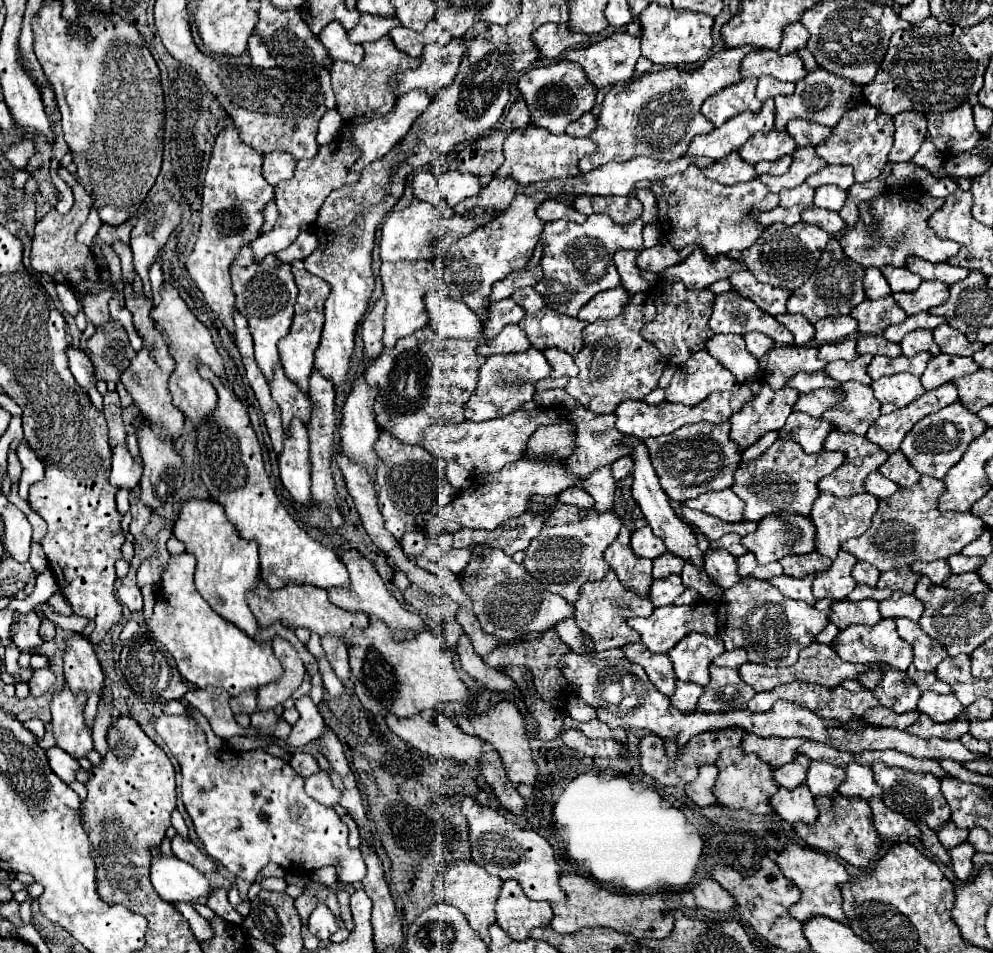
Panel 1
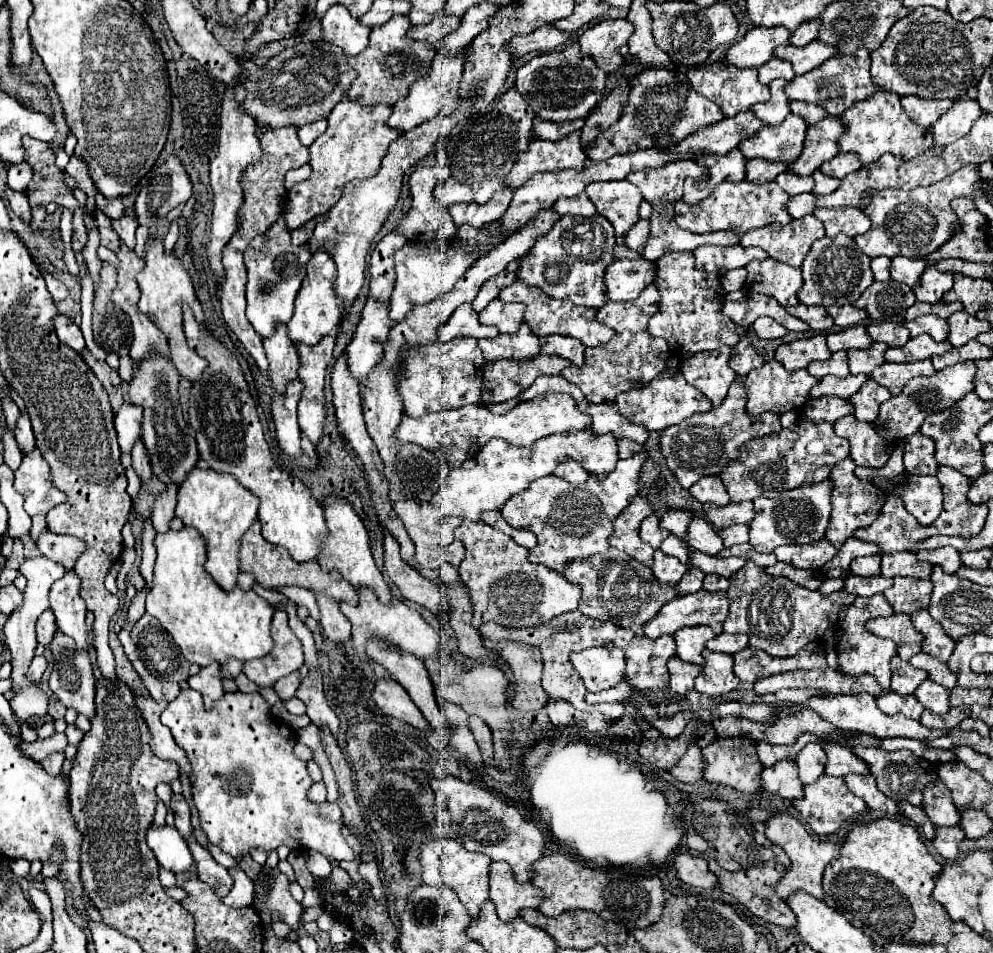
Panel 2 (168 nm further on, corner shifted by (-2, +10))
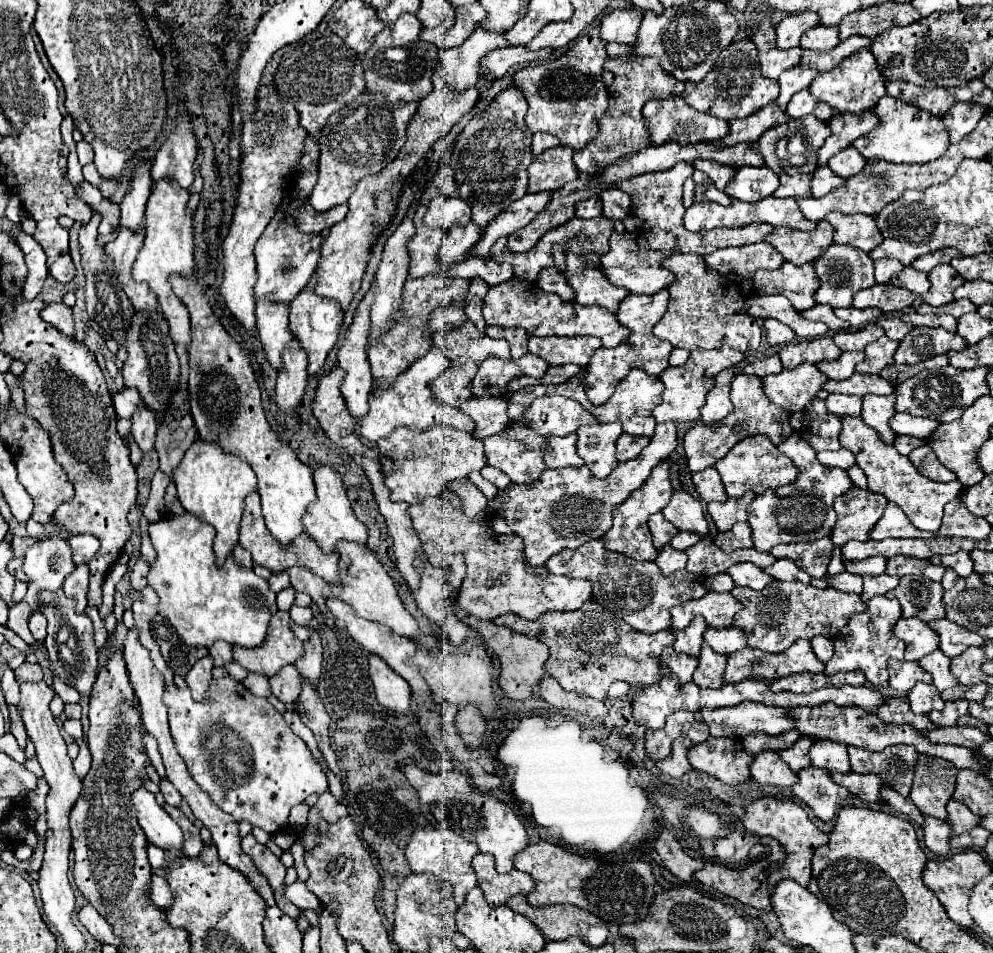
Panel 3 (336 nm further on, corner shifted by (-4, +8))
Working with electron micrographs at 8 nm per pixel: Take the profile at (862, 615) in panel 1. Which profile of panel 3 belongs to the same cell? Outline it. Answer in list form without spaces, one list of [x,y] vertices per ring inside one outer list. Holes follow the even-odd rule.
[[[888,597],[870,599],[868,609],[864,613],[854,613],[848,619],[848,625],[840,630],[834,639],[834,655],[826,663],[824,673],[834,675],[840,671],[862,671],[876,689],[888,683],[886,663],[888,659],[904,659],[904,643],[892,637],[892,625],[900,619],[900,603]]]

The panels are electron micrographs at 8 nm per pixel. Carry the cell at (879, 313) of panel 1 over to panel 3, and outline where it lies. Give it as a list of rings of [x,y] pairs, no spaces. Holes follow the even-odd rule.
[[[892,283],[886,285],[874,285],[864,291],[858,291],[854,295],[854,307],[866,309],[866,307],[878,307],[882,313],[894,313],[910,307],[914,303],[916,295],[908,289],[894,287]]]

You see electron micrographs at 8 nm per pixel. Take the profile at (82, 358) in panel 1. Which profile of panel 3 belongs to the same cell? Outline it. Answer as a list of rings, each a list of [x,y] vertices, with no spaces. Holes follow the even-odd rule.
[[[52,303],[46,305],[42,309],[42,317],[52,323],[60,333],[68,335],[70,339],[74,337],[74,317],[72,317],[72,309],[64,303]]]

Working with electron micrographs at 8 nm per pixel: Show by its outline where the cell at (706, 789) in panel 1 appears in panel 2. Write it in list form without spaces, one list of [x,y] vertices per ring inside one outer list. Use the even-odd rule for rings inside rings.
[[[690,745],[690,749],[682,755],[678,765],[674,765],[674,769],[670,769],[670,773],[682,783],[694,783],[694,781],[702,779],[702,765],[704,765],[704,761],[700,755],[700,747]]]

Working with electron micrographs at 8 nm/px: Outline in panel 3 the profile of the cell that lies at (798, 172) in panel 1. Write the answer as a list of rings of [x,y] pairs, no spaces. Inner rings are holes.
[[[866,111],[864,115],[836,113],[828,121],[828,127],[832,133],[818,151],[818,167],[824,167],[832,155],[846,149],[860,135],[872,131],[872,127],[876,127],[876,123],[878,123],[878,119],[876,119],[876,115],[872,115],[872,111]]]

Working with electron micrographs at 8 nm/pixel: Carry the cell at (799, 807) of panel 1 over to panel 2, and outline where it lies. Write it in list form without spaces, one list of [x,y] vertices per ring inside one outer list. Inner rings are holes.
[[[778,761],[778,765],[762,769],[762,787],[784,799],[802,797],[802,781],[798,779],[798,769],[794,761]]]

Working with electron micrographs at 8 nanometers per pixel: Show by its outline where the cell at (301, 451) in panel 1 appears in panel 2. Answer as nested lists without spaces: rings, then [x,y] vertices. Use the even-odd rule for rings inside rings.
[[[296,377],[286,385],[286,393],[274,393],[272,397],[272,419],[276,425],[276,439],[288,457],[300,453],[300,427],[296,407],[302,395],[302,381]]]

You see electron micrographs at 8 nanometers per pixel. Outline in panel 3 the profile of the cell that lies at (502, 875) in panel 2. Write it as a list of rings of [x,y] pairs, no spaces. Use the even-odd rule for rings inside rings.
[[[478,853],[472,863],[474,863],[472,867],[478,875],[480,889],[484,891],[484,897],[492,907],[506,905],[510,901],[510,897],[514,897],[514,895],[526,897],[534,889],[534,881],[526,873],[520,873],[520,871],[514,869],[508,875],[500,875],[494,867],[492,855]]]

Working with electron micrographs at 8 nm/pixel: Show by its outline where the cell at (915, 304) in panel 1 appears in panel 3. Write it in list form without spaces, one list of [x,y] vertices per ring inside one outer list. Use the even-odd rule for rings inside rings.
[[[938,265],[928,273],[930,279],[930,289],[922,295],[924,303],[930,305],[946,305],[950,301],[954,301],[952,293],[956,287],[960,287],[960,283],[964,283],[964,279],[950,267],[950,265]]]

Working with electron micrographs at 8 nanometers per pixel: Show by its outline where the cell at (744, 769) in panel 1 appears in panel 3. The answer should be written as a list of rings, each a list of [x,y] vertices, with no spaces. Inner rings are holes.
[[[708,737],[706,743],[692,747],[688,759],[696,771],[708,773],[728,785],[742,785],[752,777],[750,765],[754,757],[744,751],[740,739]]]

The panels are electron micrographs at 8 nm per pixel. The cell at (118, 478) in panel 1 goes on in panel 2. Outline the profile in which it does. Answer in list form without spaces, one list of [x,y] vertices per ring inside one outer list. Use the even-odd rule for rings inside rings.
[[[124,403],[116,413],[116,431],[118,431],[118,443],[122,451],[132,451],[134,441],[140,437],[142,429],[142,409],[132,403]]]

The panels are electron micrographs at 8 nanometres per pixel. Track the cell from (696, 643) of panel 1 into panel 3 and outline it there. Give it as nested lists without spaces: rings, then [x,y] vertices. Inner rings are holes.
[[[696,617],[686,629],[674,631],[674,635],[676,635],[674,651],[676,653],[686,653],[690,657],[700,657],[700,645],[704,641],[704,631],[706,629],[708,629],[708,625],[704,623],[704,619]]]

